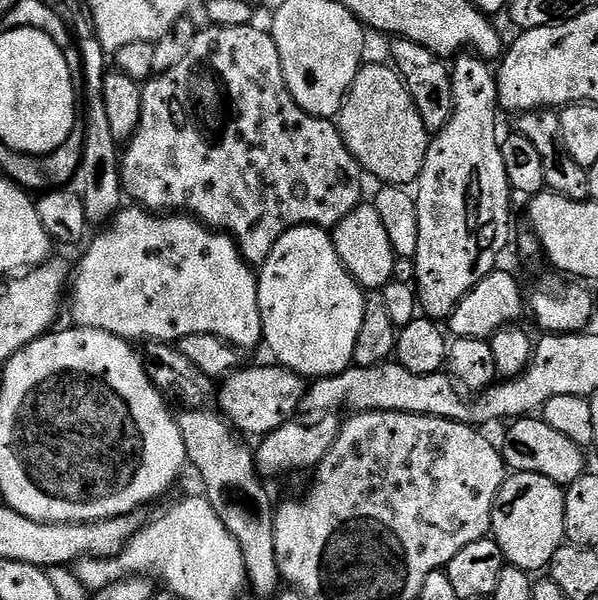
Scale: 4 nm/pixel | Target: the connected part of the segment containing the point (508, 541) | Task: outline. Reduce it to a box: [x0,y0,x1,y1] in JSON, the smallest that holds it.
[491,473,565,573]

